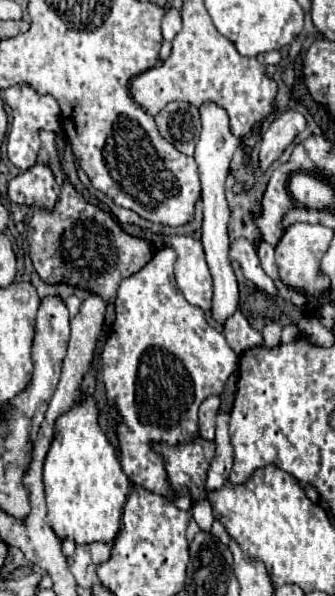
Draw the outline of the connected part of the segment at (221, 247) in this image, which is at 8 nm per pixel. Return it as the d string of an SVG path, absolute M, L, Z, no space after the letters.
M205 101L205 105L199 107L201 113L201 137L195 149L195 161L199 167L201 177L201 199L203 199L203 249L207 255L207 265L213 275L213 317L219 323L225 323L225 319L237 309L239 303L239 291L237 291L237 279L233 273L233 267L229 263L229 235L227 235L227 223L229 223L229 207L225 199L225 179L229 175L229 165L235 149L239 147L239 139L229 129L229 115L225 109L221 109L213 101Z

